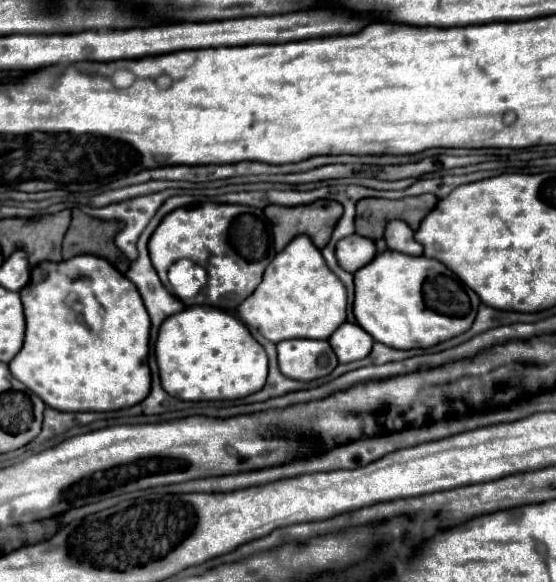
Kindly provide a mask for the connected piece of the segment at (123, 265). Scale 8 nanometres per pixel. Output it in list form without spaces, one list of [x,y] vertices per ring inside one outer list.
[[[73,208],[71,226],[63,238],[63,260],[79,254],[93,254],[109,260],[121,274],[127,272],[129,262],[113,244],[115,234],[123,228],[121,222],[105,222]]]

